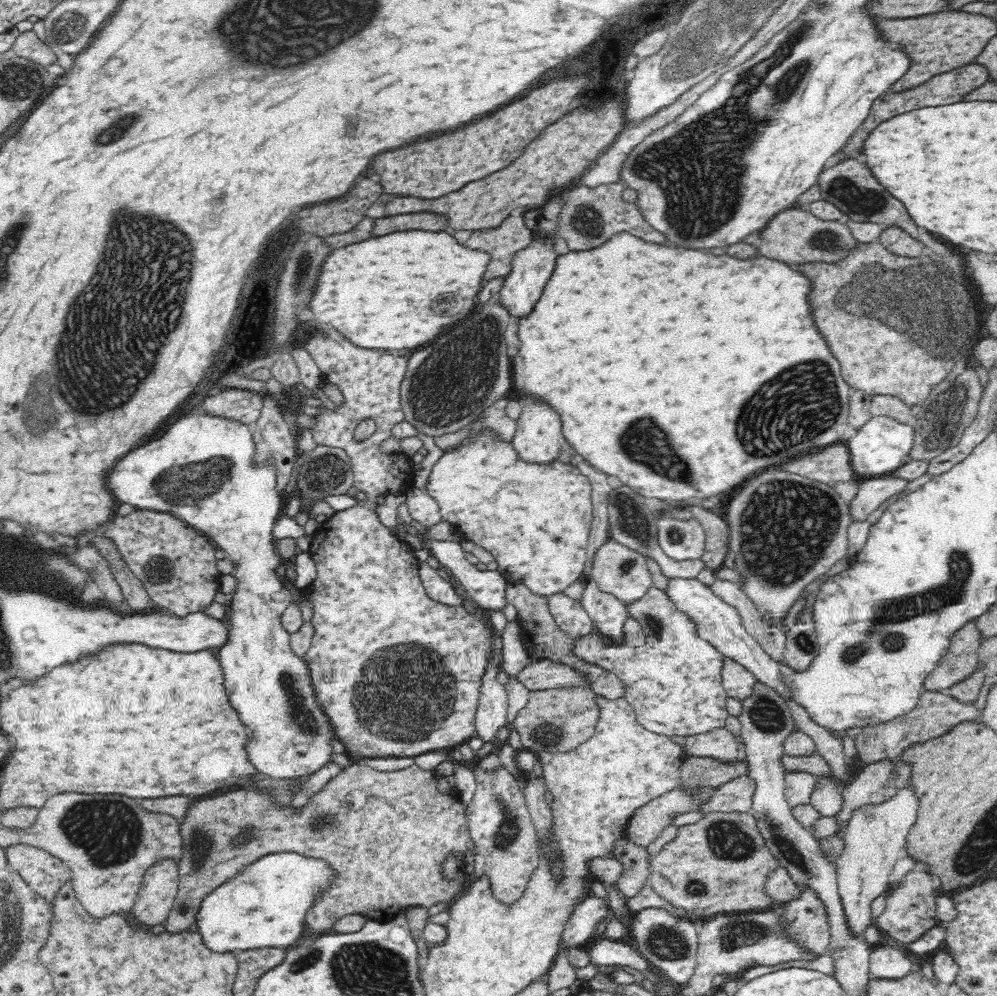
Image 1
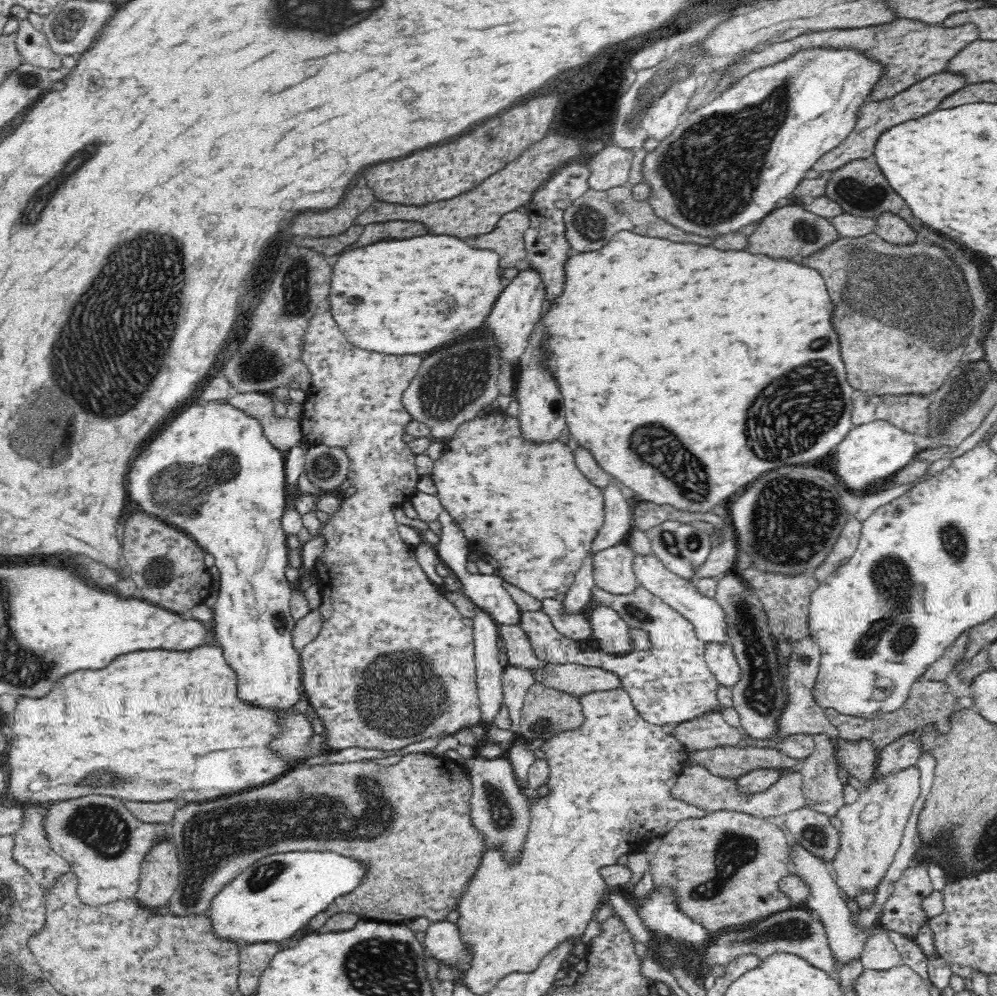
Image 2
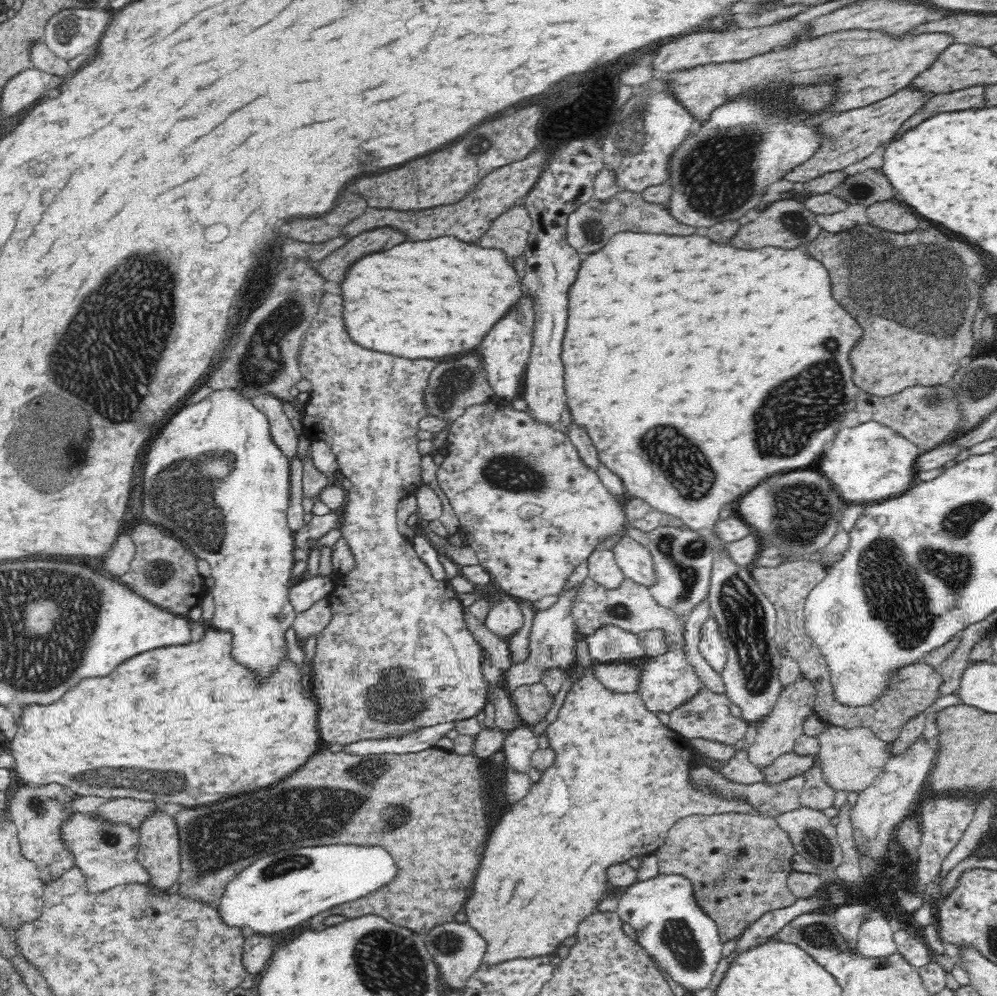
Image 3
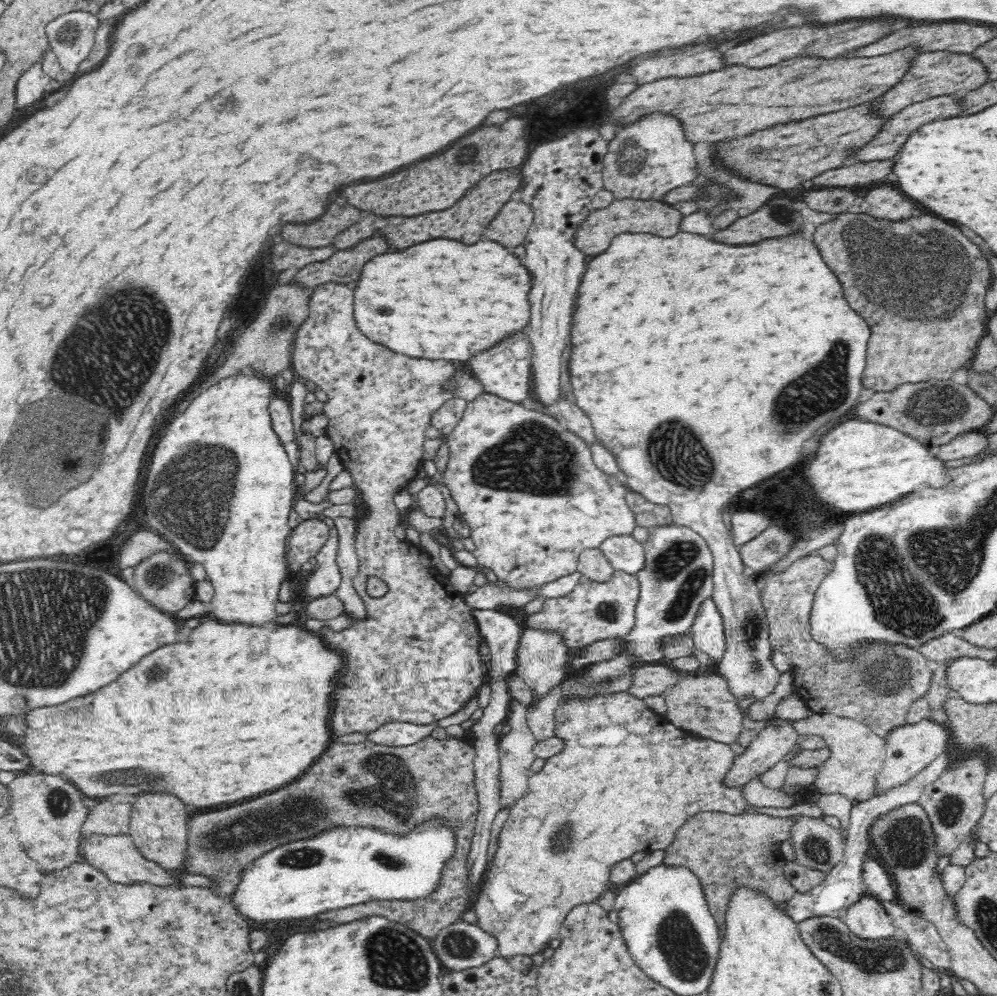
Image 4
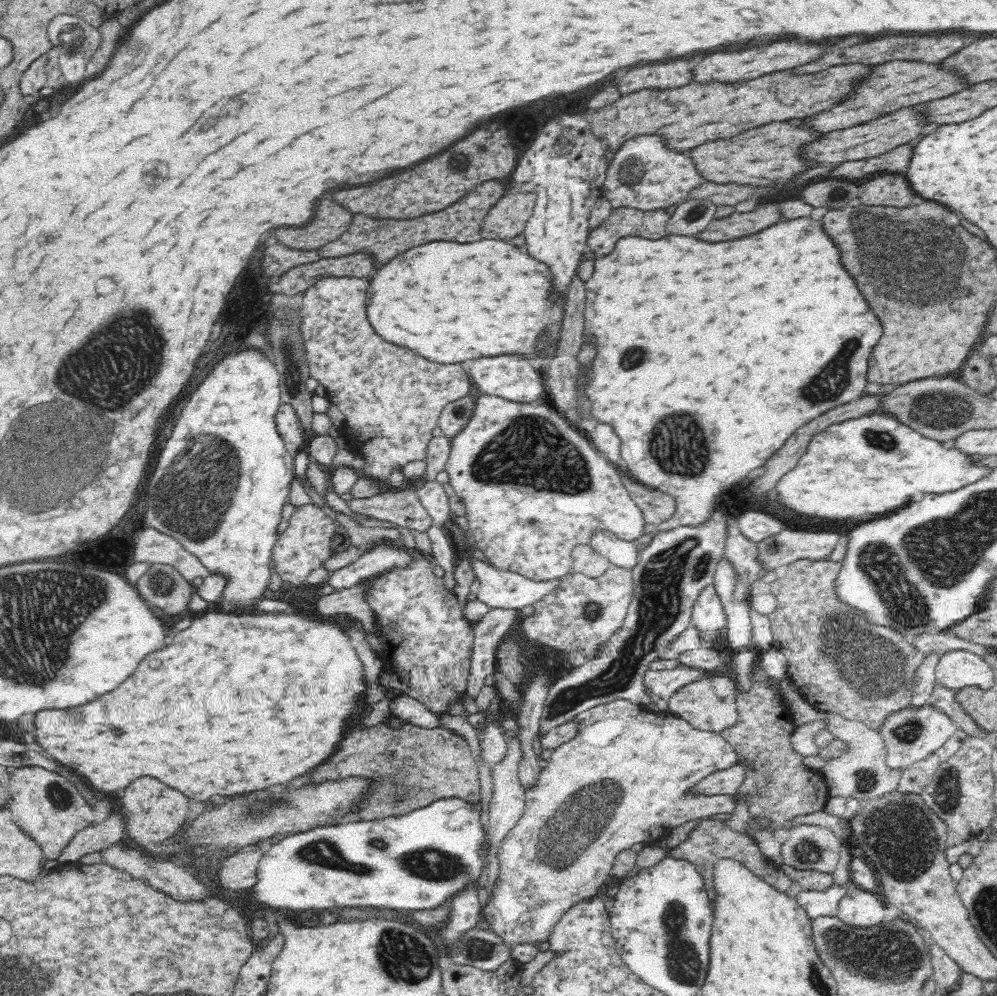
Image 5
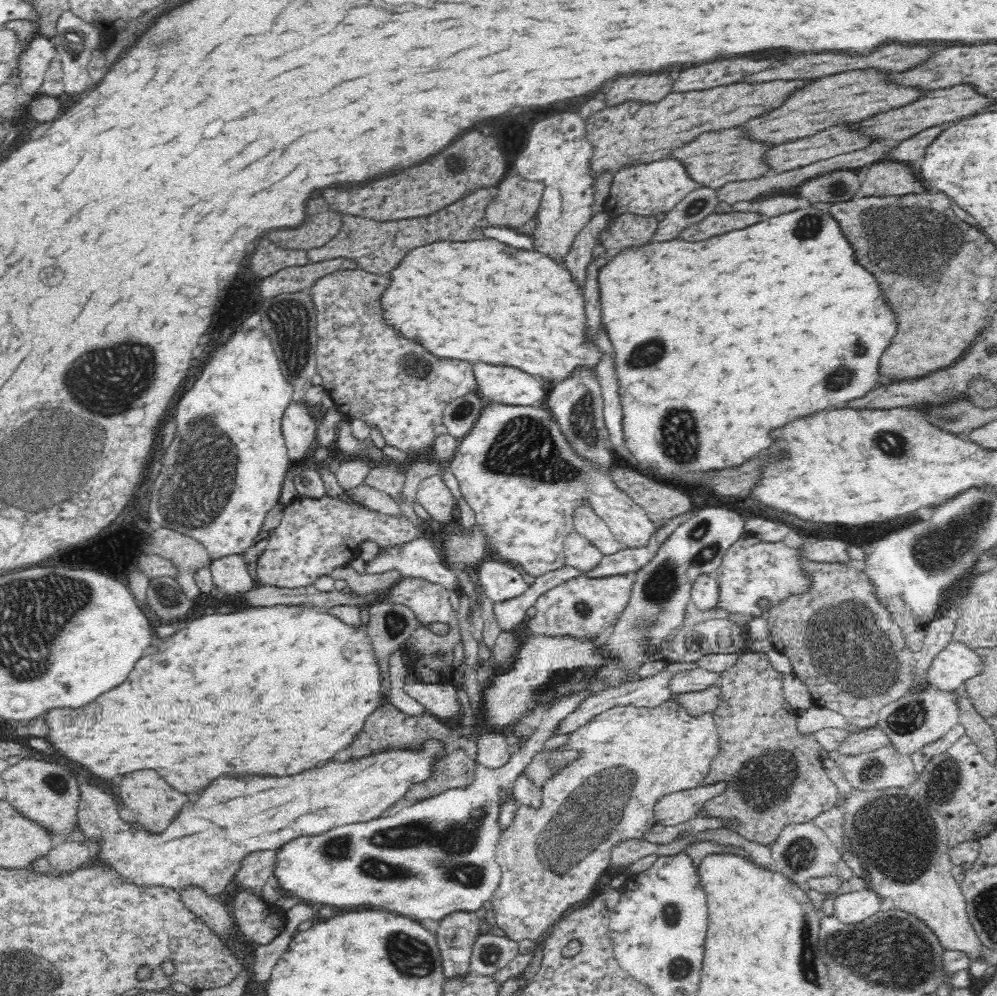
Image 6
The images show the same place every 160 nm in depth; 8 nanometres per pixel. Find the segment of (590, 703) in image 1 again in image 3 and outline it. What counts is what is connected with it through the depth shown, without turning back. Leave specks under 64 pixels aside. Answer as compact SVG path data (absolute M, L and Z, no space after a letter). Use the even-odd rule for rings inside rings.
M542 684L520 685L511 693L511 701L517 708L521 720L534 726L546 716L554 699Z

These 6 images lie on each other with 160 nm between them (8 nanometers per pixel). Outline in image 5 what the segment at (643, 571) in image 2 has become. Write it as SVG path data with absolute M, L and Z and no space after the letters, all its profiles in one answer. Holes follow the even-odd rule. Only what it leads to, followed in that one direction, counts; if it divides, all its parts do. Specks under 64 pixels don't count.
M593 530L588 543L595 551L605 556L612 566L632 569L637 564L638 552L634 541L622 540L606 530Z

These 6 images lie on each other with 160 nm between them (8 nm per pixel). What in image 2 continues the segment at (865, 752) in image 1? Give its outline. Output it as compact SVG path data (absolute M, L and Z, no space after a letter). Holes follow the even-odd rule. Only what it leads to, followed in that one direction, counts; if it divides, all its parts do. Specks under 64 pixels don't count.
M923 676L918 677L912 684L905 701L893 711L883 713L872 718L853 717L852 715L839 713L832 707L824 707L823 711L828 722L836 728L838 734L847 740L860 740L868 738L877 749L888 746L889 743L897 740L906 731L914 731L927 721L935 719L938 722L939 730L944 734L949 730L949 725L945 724L947 713L957 709L959 706L955 703L954 696L944 681L925 679Z

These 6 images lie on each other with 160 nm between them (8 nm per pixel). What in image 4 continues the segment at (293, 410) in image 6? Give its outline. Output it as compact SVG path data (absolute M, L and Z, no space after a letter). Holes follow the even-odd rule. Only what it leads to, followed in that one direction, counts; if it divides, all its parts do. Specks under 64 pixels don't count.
M287 398L272 400L268 410L271 414L273 429L280 441L283 442L285 451L292 464L294 464L293 468L298 468L300 466L300 462L298 462L299 453L295 442L296 433L294 433L294 425L292 425L294 420L292 420L292 414L290 413L289 400Z

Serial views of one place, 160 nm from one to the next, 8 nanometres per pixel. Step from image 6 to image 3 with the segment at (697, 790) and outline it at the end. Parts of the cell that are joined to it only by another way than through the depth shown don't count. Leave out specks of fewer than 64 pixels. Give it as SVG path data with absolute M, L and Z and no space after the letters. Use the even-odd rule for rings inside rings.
M798 676L798 680L780 692L776 704L762 720L762 726L756 732L754 743L745 746L744 751L748 754L748 759L753 766L762 770L768 769L776 758L794 751L796 740L804 733L802 719L807 714L814 713L814 701L814 687L802 676Z

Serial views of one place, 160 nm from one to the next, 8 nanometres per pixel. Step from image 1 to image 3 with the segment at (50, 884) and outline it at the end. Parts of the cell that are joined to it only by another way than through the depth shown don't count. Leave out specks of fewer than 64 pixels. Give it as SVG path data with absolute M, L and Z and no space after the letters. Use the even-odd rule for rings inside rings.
M51 782L43 785L20 784L9 797L6 814L17 826L22 854L37 864L40 878L45 882L57 880L65 871L76 866L74 853L64 841L64 824L76 814L72 802L77 796L66 786Z

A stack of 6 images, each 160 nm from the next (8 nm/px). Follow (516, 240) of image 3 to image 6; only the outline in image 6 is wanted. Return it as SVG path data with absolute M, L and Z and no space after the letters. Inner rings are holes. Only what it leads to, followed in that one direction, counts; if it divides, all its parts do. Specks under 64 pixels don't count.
M508 171L496 185L498 187L498 196L495 196L485 208L484 217L490 225L498 224L498 226L522 226L528 220L536 217L536 212L540 208L542 196L544 194L544 183L525 179L514 171Z

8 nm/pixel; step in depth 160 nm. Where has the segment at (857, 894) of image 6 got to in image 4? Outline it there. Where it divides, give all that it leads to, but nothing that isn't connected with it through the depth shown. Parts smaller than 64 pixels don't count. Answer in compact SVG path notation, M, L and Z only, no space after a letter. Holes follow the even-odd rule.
M864 893L853 902L843 916L849 930L867 939L892 937L898 932L896 926L888 920L888 912L878 898Z

